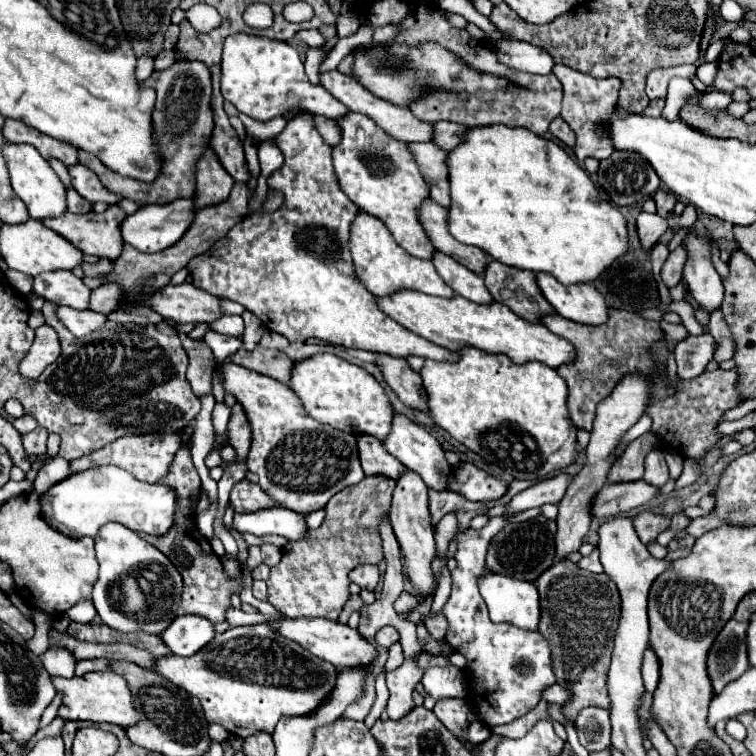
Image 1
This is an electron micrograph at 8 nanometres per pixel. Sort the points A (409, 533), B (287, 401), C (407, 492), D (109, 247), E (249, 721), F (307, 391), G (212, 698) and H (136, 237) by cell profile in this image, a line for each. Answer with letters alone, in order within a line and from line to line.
A C
B
D
E G
F
H

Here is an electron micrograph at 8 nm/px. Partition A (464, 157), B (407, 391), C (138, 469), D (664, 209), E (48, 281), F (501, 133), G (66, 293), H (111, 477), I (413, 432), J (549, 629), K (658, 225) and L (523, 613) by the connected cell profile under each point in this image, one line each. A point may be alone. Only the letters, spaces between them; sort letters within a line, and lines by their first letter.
A F
B
C
D
E G
H
I
J
K
L

